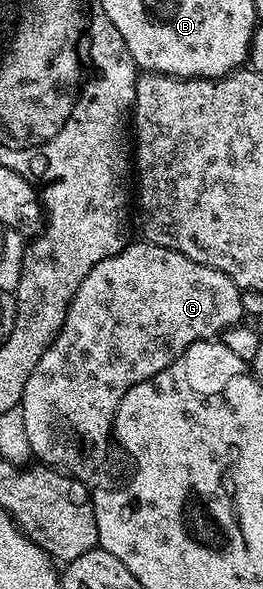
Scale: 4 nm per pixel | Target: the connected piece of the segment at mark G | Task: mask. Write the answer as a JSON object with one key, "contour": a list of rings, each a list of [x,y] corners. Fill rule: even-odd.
{"contour":[[[129,243],[118,255],[114,255],[110,259],[102,259],[102,263],[98,263],[98,267],[94,267],[94,271],[90,271],[90,275],[86,275],[86,279],[82,279],[82,287],[78,287],[78,291],[70,303],[66,323],[62,323],[62,331],[58,331],[58,335],[52,346],[46,351],[46,355],[42,355],[42,359],[38,359],[38,367],[34,367],[30,379],[26,379],[26,391],[22,391],[22,399],[18,406],[22,411],[22,420],[26,423],[26,439],[30,439],[30,451],[33,458],[39,464],[46,465],[48,468],[72,478],[77,483],[89,483],[88,481],[94,480],[99,475],[100,464],[108,457],[108,441],[110,445],[110,438],[113,436],[116,423],[116,412],[126,391],[130,391],[130,387],[158,375],[158,371],[166,371],[166,367],[170,367],[170,363],[174,363],[174,359],[178,359],[182,355],[182,351],[186,351],[186,347],[199,341],[219,338],[223,329],[238,324],[244,317],[240,298],[242,290],[226,275],[222,275],[222,271],[214,271],[214,267],[194,263],[194,259],[186,259],[186,255],[173,249],[147,243],[139,244]],[[56,424],[60,424],[60,429],[52,429],[52,425]]]}

